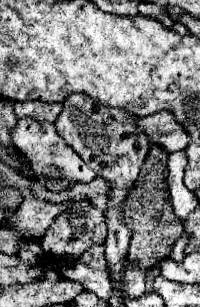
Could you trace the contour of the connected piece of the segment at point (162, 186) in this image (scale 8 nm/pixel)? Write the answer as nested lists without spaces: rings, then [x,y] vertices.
[[[152,146],[148,152],[148,158],[140,170],[140,176],[134,184],[134,190],[130,192],[130,196],[126,198],[124,208],[122,208],[122,220],[128,226],[128,230],[132,232],[128,260],[140,264],[140,268],[146,268],[146,270],[152,270],[154,266],[160,264],[160,260],[168,258],[174,242],[184,232],[184,226],[178,220],[178,216],[174,214],[172,204],[170,204],[170,192],[168,192],[168,182],[166,182],[166,178],[168,178],[166,162],[168,162],[168,154],[162,148]]]

